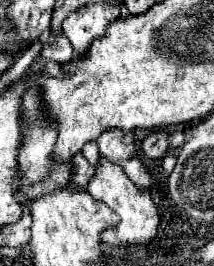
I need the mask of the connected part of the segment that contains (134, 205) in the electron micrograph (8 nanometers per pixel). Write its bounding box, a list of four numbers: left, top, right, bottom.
[87,158,159,246]

